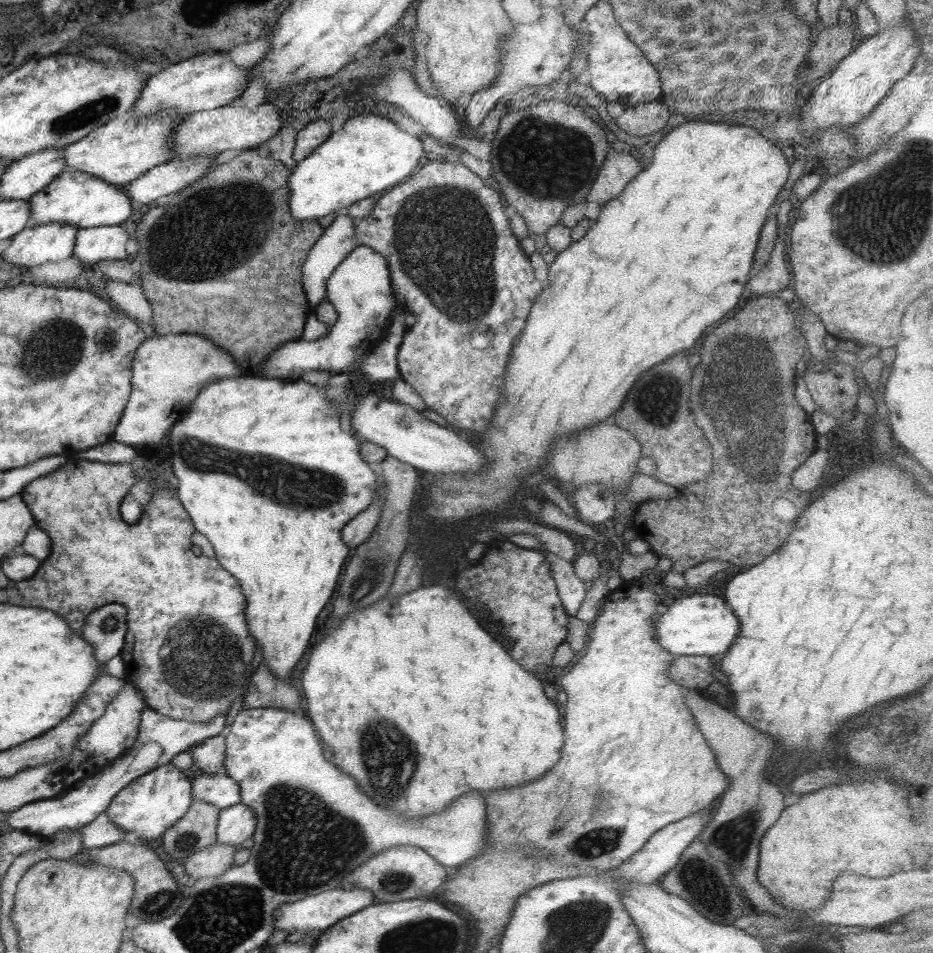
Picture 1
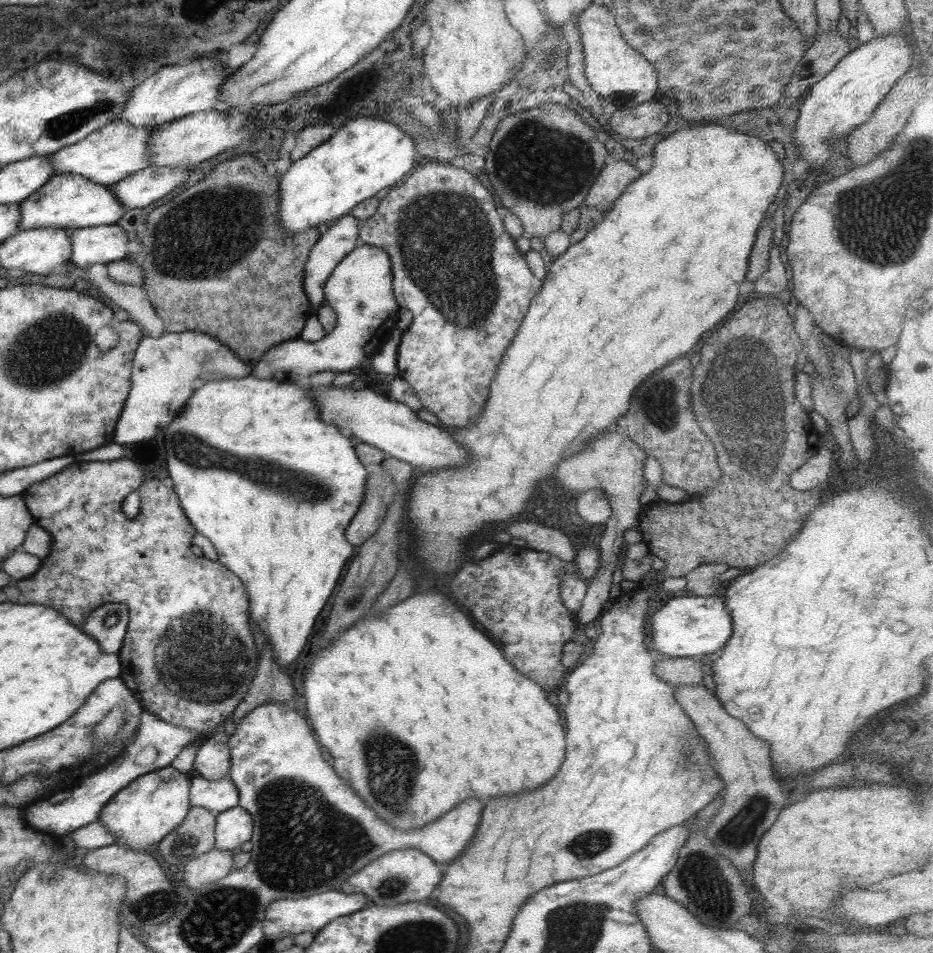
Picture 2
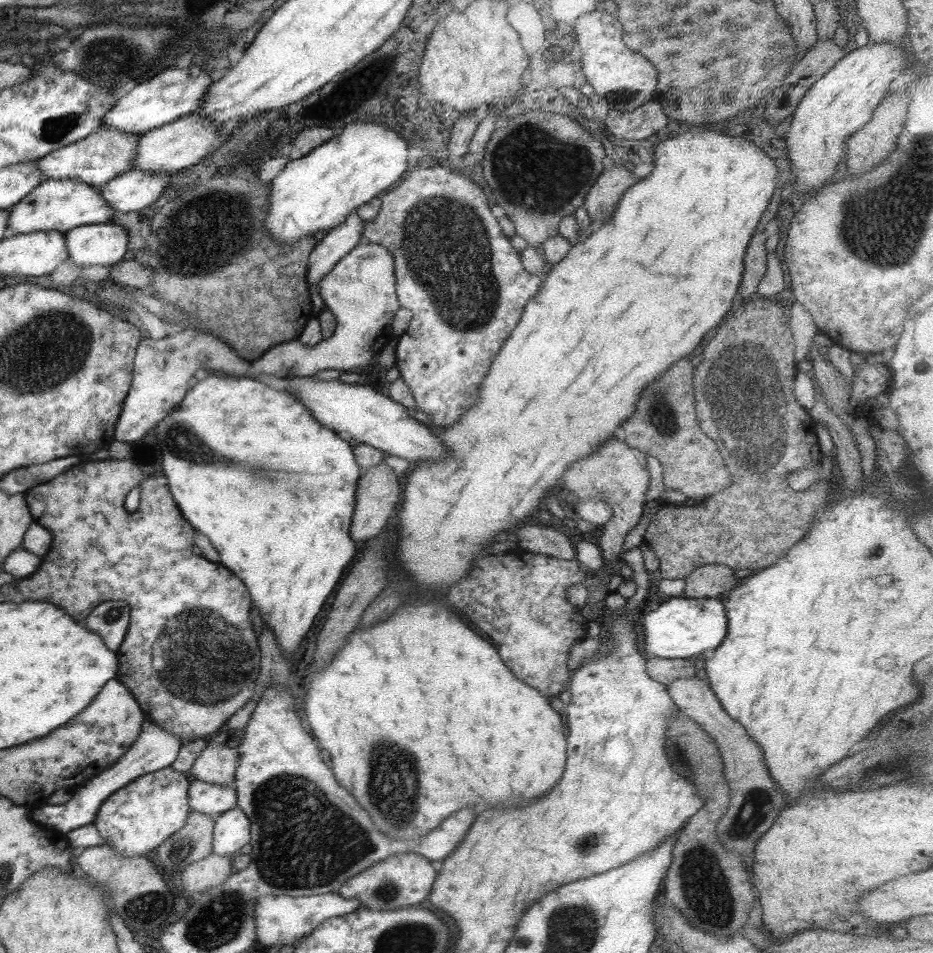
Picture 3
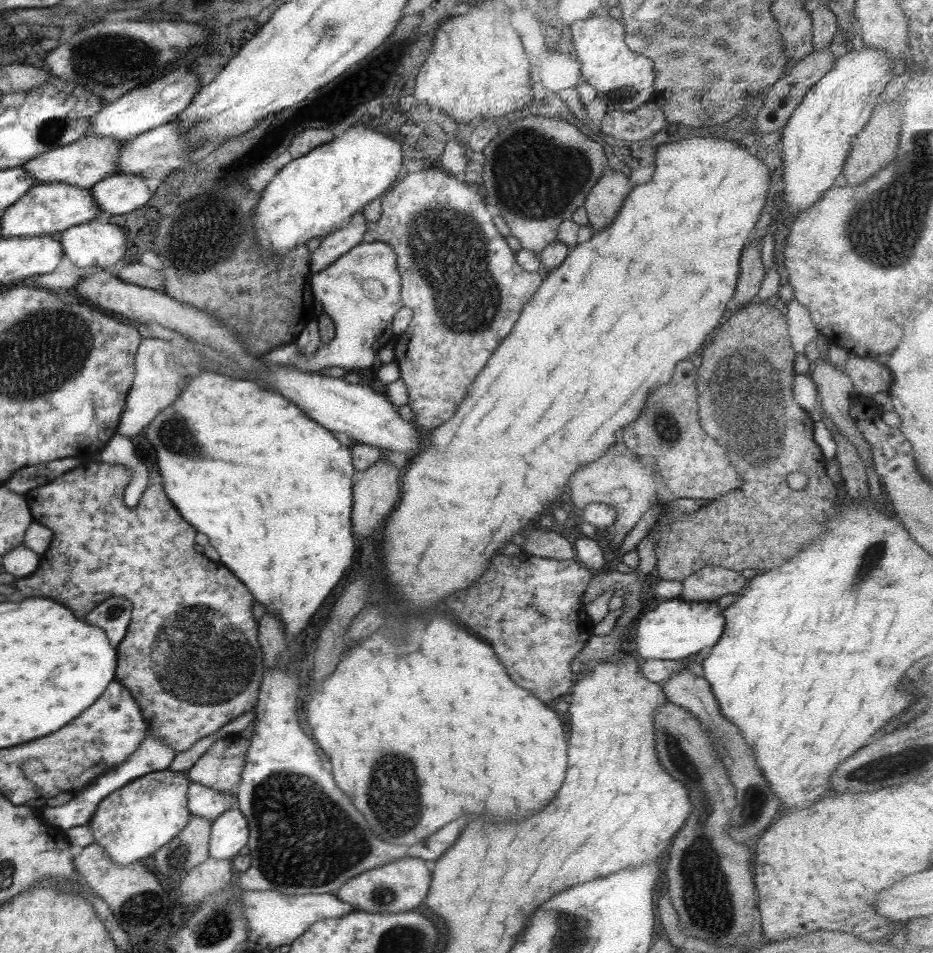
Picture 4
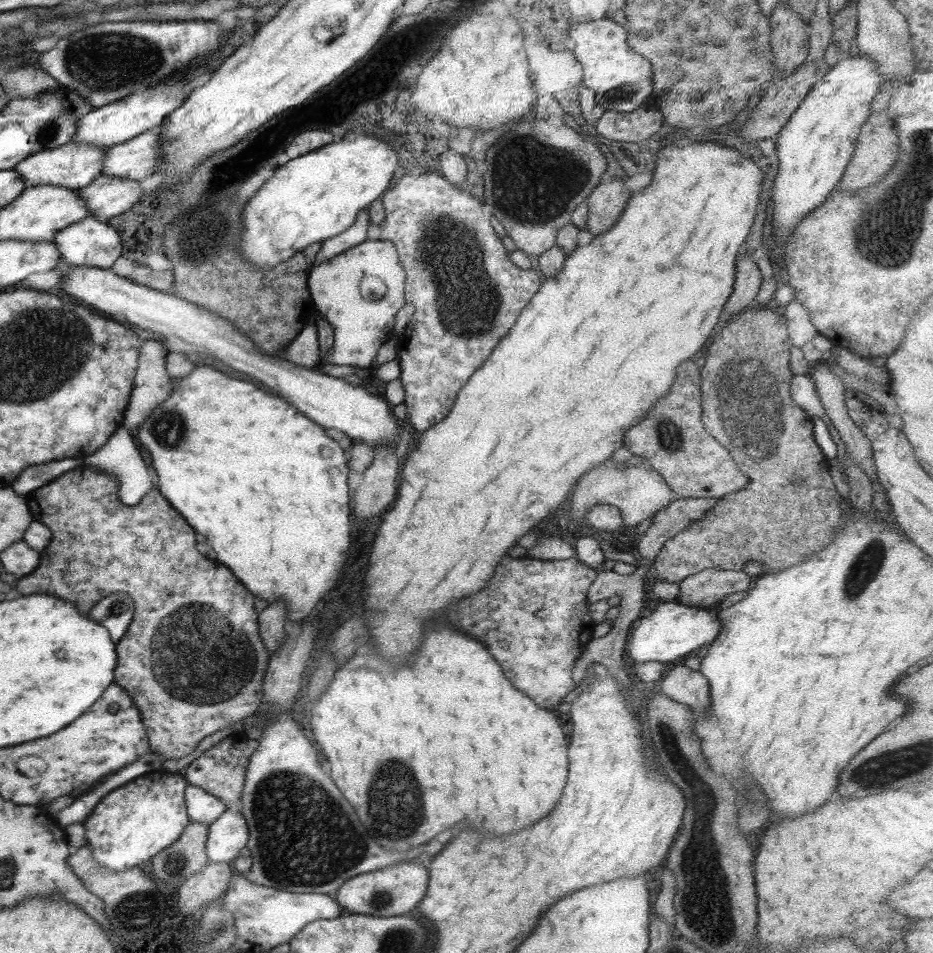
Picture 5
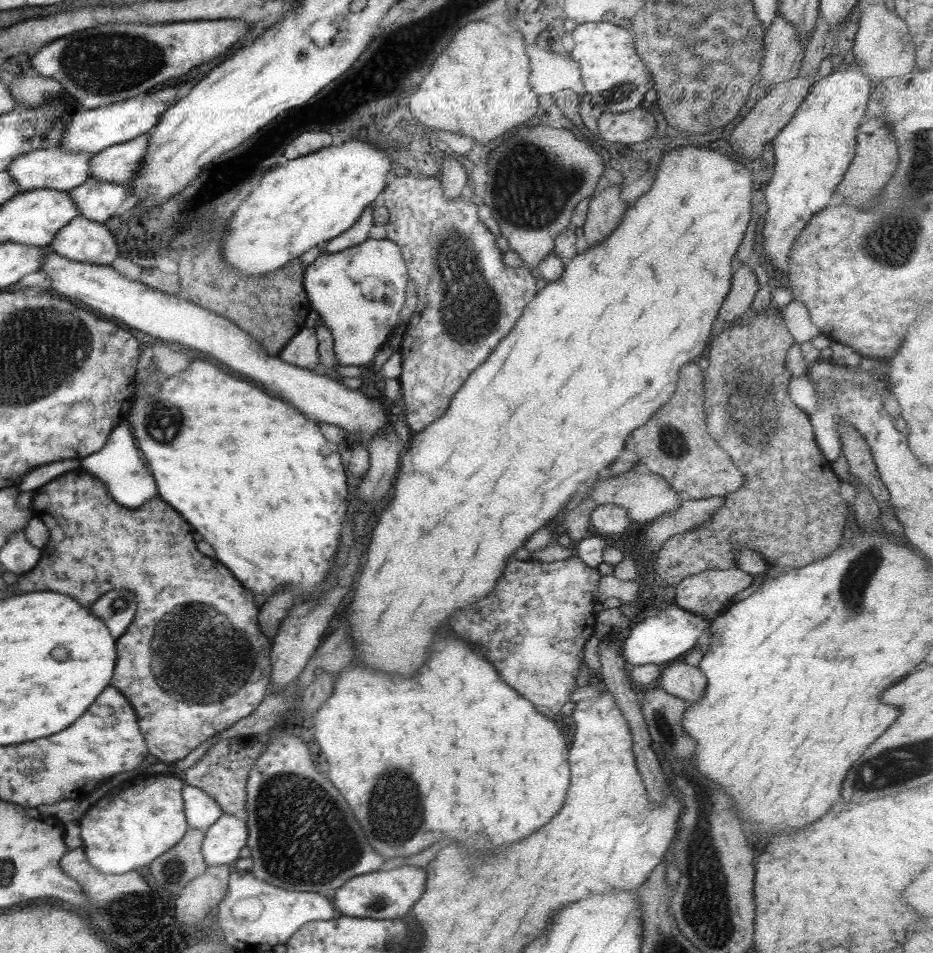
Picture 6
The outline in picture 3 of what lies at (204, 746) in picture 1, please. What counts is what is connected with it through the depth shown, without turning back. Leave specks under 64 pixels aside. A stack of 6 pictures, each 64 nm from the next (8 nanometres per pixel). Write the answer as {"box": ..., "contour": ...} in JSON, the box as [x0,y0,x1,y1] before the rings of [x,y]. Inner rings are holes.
{"box":[189,735,239,786],"contour":[[[214,735],[200,751],[189,770],[191,780],[199,780],[213,785],[230,786],[237,767],[236,745],[239,738],[235,735]]]}

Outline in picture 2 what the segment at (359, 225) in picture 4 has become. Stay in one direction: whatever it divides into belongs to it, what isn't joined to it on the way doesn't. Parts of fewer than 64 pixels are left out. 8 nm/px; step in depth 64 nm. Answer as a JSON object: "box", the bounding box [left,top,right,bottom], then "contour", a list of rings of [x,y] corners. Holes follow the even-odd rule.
{"box":[302,215,357,315],"contour":[[[343,215],[328,226],[309,251],[302,286],[313,315],[324,305],[323,286],[341,259],[355,248],[357,219]]]}

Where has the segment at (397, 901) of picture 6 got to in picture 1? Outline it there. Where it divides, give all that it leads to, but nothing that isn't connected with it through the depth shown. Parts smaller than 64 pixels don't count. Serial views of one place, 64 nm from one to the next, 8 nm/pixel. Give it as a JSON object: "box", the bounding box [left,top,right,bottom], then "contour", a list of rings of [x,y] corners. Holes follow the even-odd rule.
{"box":[339,845,447,903],"contour":[[[399,845],[374,854],[357,866],[357,870],[347,873],[339,888],[348,891],[359,888],[369,890],[375,902],[390,903],[421,899],[421,896],[427,896],[423,892],[433,892],[445,882],[445,878],[447,872],[443,865],[433,860],[423,849],[413,845]]]}

